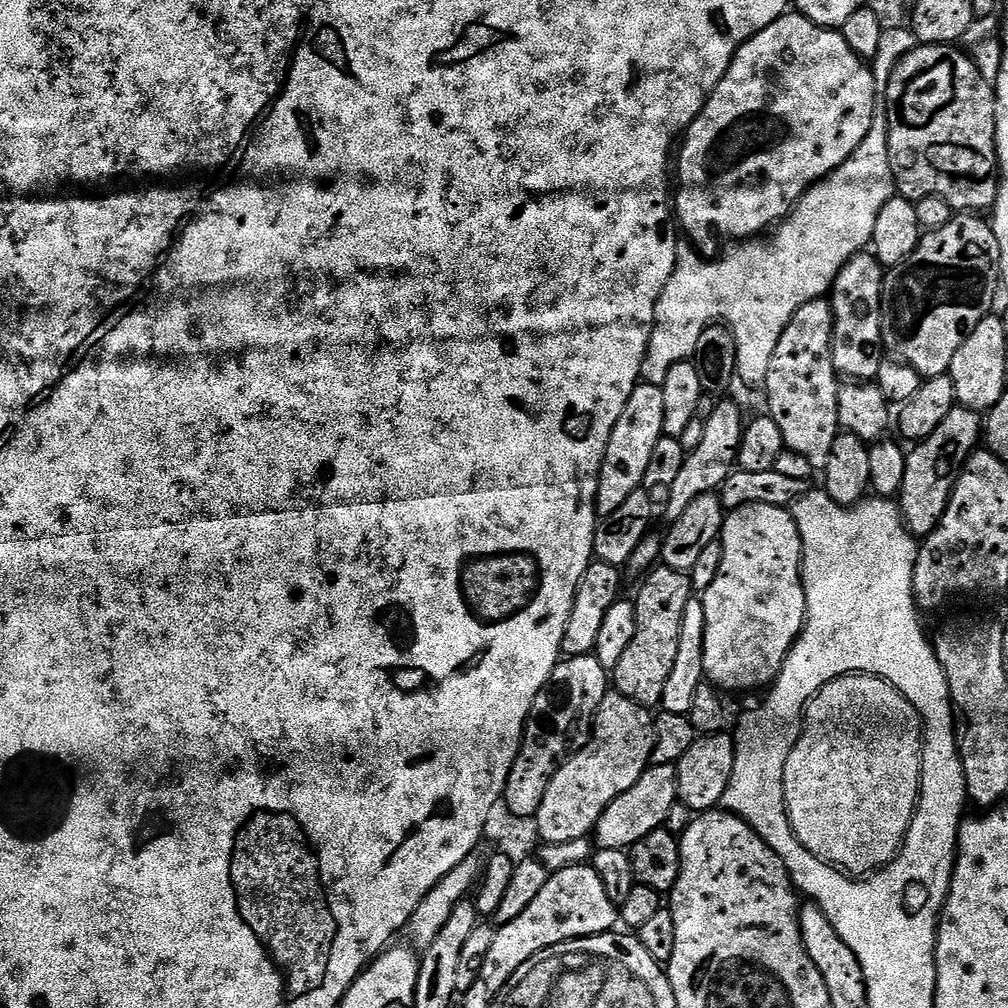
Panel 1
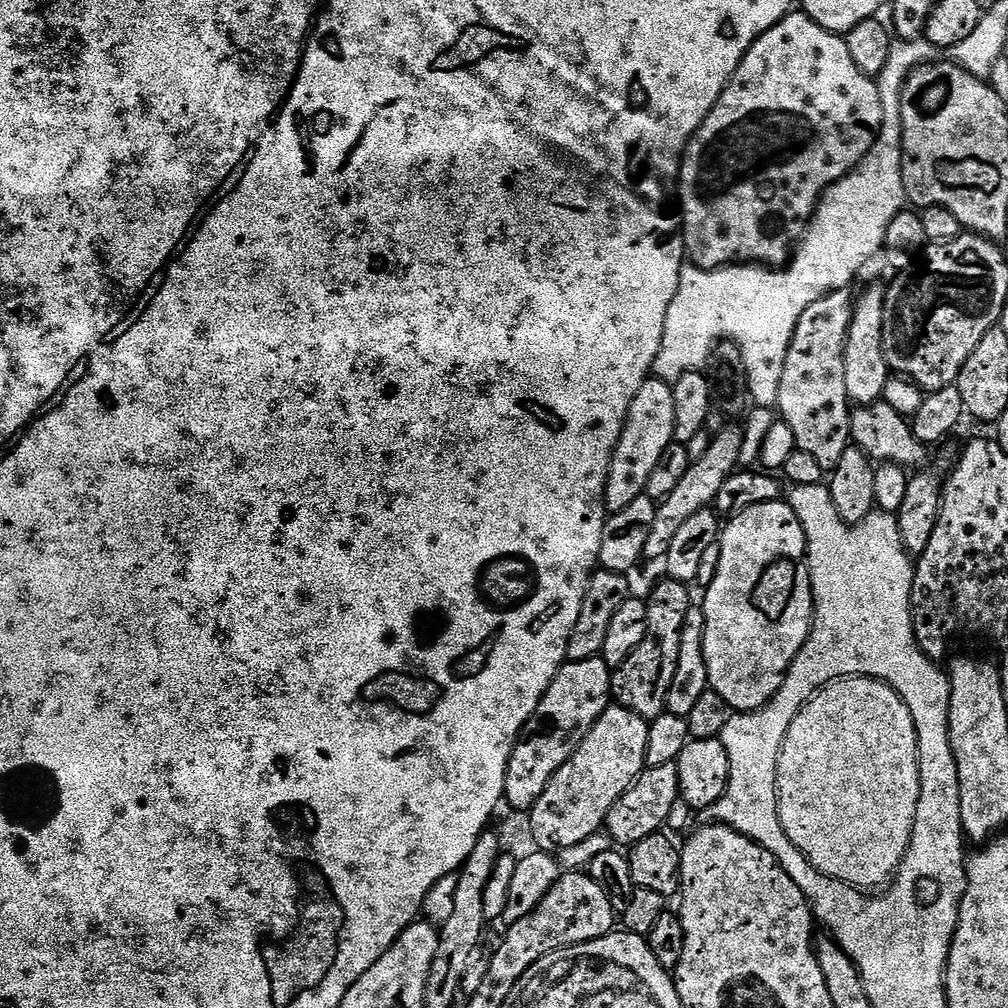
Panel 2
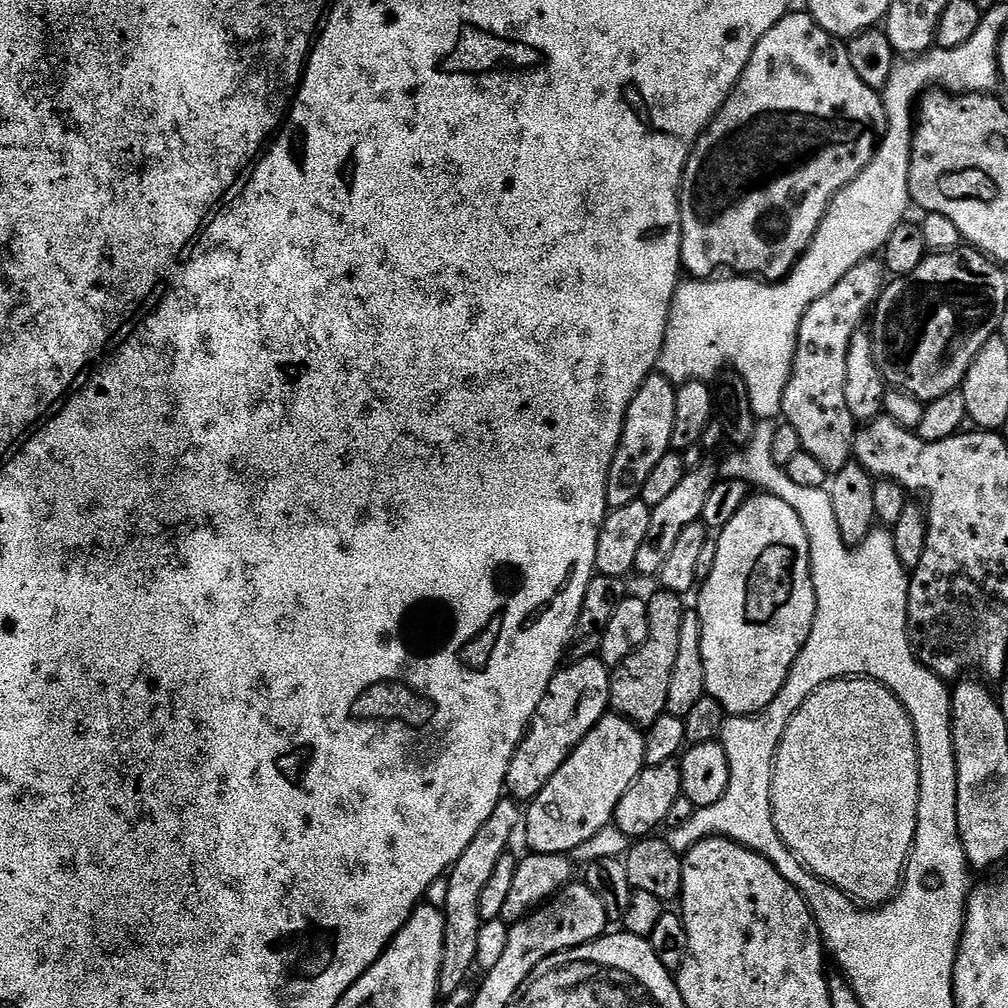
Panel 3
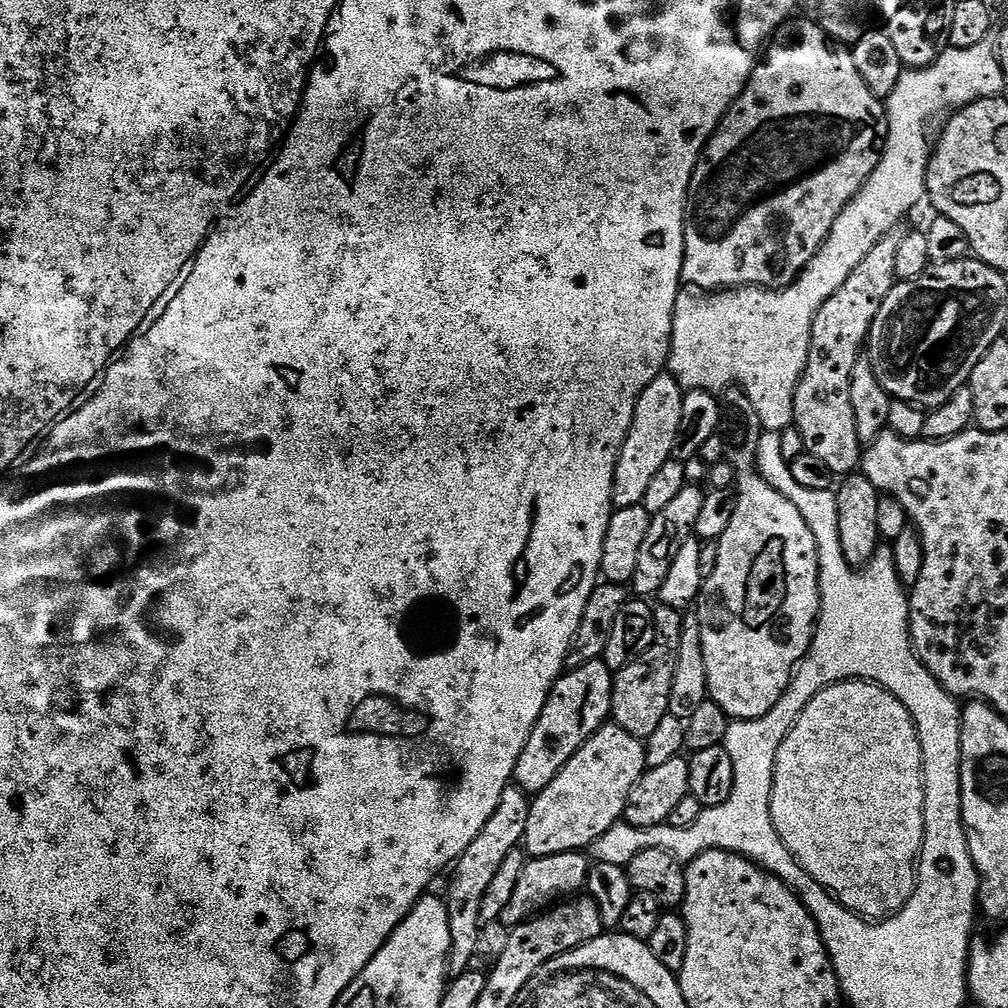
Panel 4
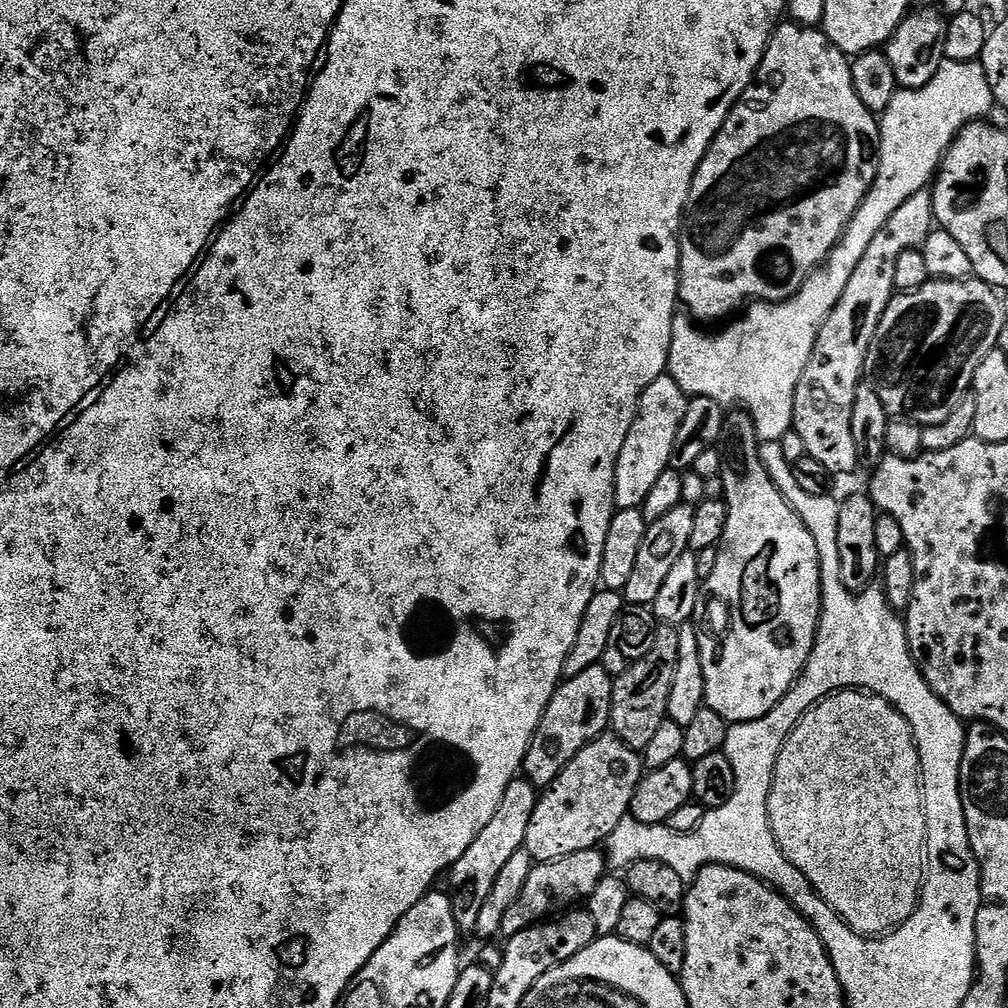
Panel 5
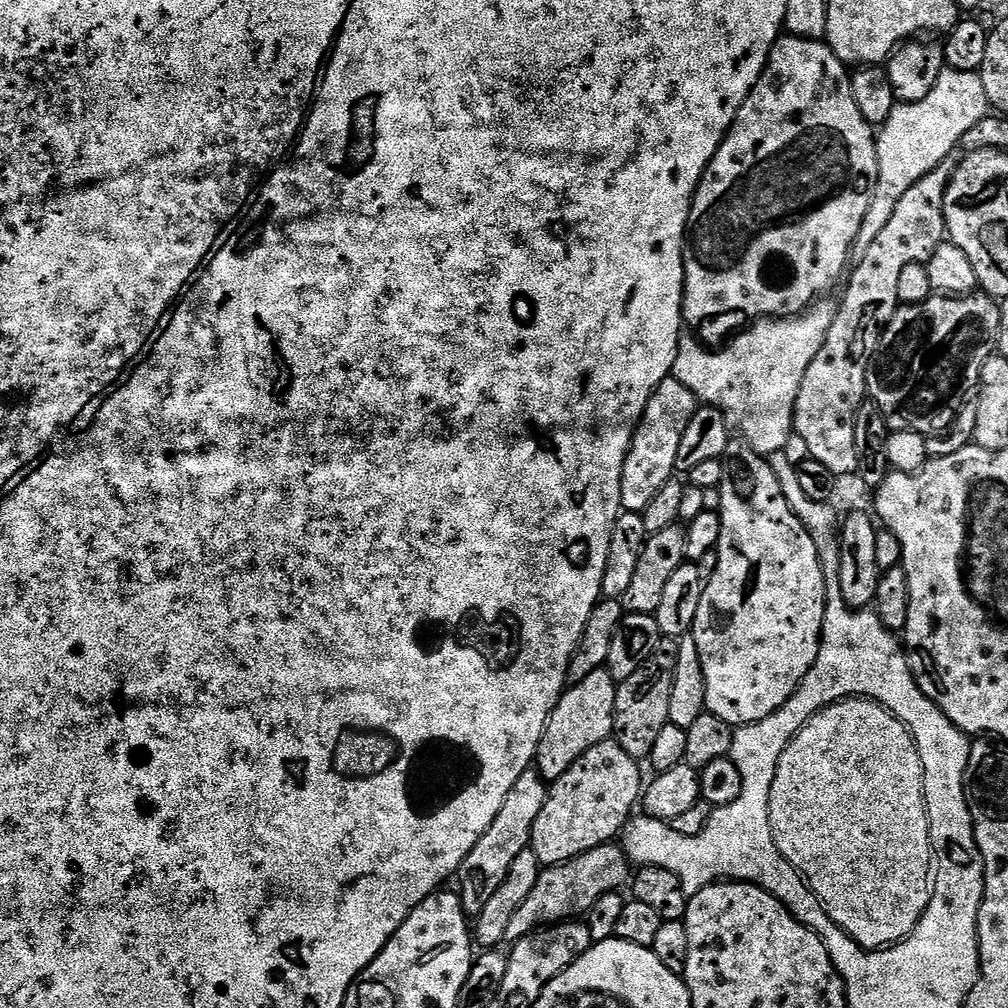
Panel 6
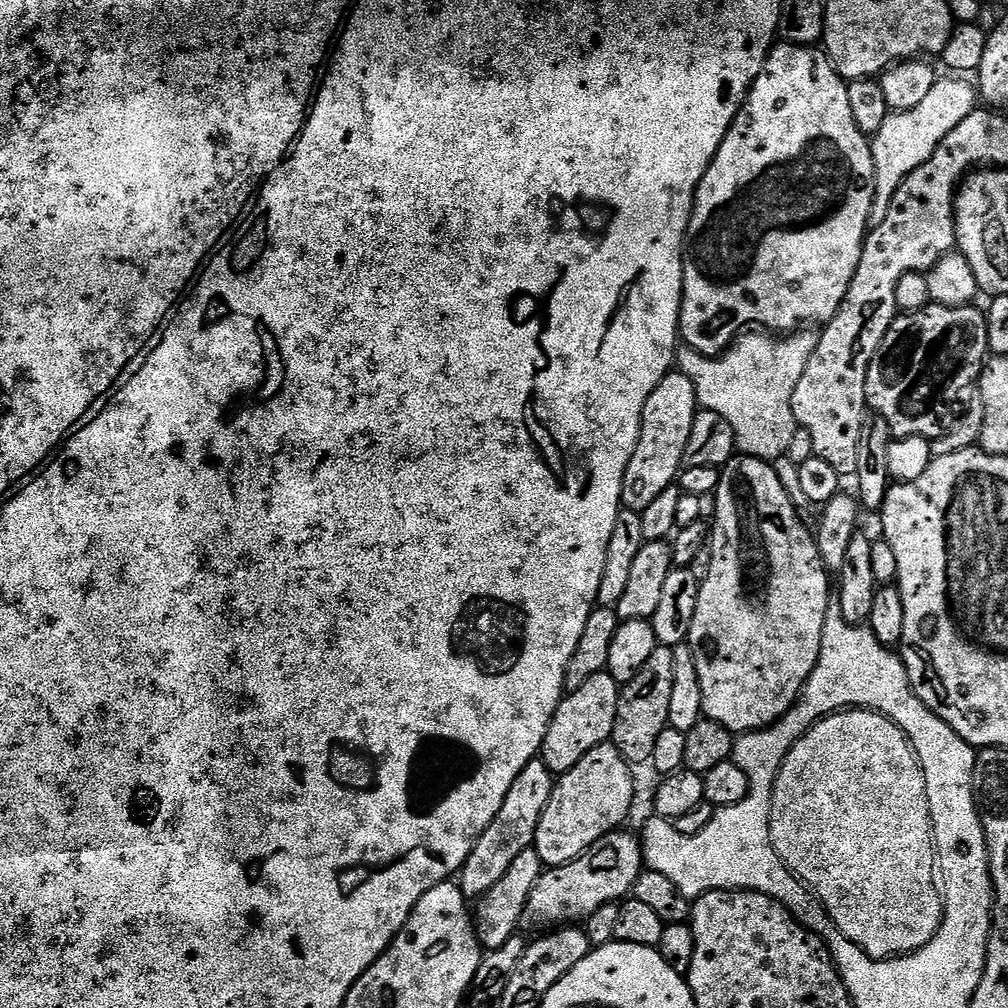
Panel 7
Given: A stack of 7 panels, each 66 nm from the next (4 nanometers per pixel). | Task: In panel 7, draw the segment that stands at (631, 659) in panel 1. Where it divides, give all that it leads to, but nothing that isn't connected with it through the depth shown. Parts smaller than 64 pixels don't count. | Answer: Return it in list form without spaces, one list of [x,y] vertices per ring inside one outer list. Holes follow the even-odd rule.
[[[657,646],[654,654],[634,674],[629,684],[623,685],[618,698],[618,714],[614,718],[611,744],[633,766],[647,765],[654,754],[658,734],[669,727],[670,693],[674,690],[674,651]]]

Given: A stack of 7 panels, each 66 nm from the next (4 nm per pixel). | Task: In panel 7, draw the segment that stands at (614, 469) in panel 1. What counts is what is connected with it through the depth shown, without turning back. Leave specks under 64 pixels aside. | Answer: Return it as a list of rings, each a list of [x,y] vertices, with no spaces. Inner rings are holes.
[[[673,370],[666,378],[662,378],[662,382],[658,382],[654,394],[650,394],[646,402],[638,446],[630,458],[630,466],[626,466],[622,482],[620,503],[627,511],[644,512],[646,506],[654,502],[654,498],[658,498],[664,490],[677,483],[684,468],[686,444],[690,442],[690,432],[694,430],[697,411],[694,382],[690,382],[686,374]]]

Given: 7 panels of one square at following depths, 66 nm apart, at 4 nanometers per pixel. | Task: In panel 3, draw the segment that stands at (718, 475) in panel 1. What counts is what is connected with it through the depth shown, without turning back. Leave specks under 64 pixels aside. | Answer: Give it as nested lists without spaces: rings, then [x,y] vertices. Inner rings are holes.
[[[705,462],[699,468],[685,471],[681,484],[664,501],[658,502],[656,508],[652,509],[650,530],[646,530],[646,539],[642,541],[642,546],[638,549],[635,566],[637,573],[641,572],[642,575],[652,576],[652,578],[659,577],[662,566],[666,566],[666,558],[670,558],[670,553],[673,552],[682,530],[686,530],[686,526],[700,520],[702,509],[706,506],[706,498],[710,498],[710,490],[714,490],[718,482],[717,469],[711,468],[710,464]]]

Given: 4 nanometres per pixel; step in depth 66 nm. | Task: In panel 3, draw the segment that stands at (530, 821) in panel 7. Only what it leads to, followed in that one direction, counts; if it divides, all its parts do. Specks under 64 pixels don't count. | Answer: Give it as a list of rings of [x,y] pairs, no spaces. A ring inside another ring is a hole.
[[[501,798],[498,806],[494,806],[494,814],[482,822],[478,834],[462,850],[462,854],[447,873],[448,889],[446,902],[442,906],[444,913],[444,949],[442,950],[442,966],[438,974],[439,995],[446,997],[454,990],[465,987],[468,975],[472,972],[472,963],[480,952],[480,899],[486,882],[490,882],[490,874],[494,874],[494,866],[498,866],[498,858],[509,851],[508,843],[512,835],[518,832],[522,824],[522,808],[511,798]]]

